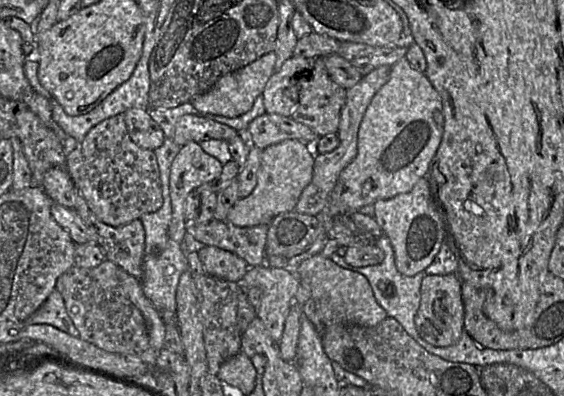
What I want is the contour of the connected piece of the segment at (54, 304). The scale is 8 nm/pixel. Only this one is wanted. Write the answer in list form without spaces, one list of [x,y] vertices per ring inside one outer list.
[[[54,290],[45,304],[24,323],[52,325],[73,337],[79,337],[79,331],[67,312],[61,293],[57,290]]]

